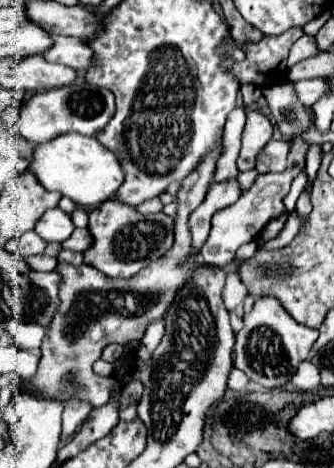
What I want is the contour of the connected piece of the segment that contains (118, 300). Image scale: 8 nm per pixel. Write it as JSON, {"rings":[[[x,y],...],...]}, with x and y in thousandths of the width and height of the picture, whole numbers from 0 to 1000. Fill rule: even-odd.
{"rings":[[[656,301],[656,310],[644,310],[644,318],[620,327],[608,344],[596,344],[596,361],[584,361],[584,370],[566,370],[566,378],[542,387],[542,404],[530,412],[536,442],[518,476],[524,519],[476,558],[428,571],[392,596],[326,596],[266,566],[237,566],[237,571],[219,571],[207,562],[171,566],[171,583],[189,592],[177,618],[183,652],[129,724],[123,737],[129,763],[111,801],[93,810],[93,835],[105,831],[117,844],[177,853],[183,861],[195,861],[195,853],[207,853],[213,844],[266,857],[278,870],[308,870],[314,861],[326,861],[338,835],[350,835],[362,818],[326,814],[314,806],[290,806],[278,797],[278,776],[302,763],[308,741],[326,733],[380,737],[392,729],[422,729],[440,694],[452,686],[494,677],[512,643],[524,639],[524,626],[536,626],[536,618],[578,596],[578,583],[590,575],[620,571],[620,562],[596,558],[578,541],[560,468],[572,451],[584,451],[608,434],[620,404],[638,391],[632,382],[644,370],[644,348],[662,323],[668,310]]]}

